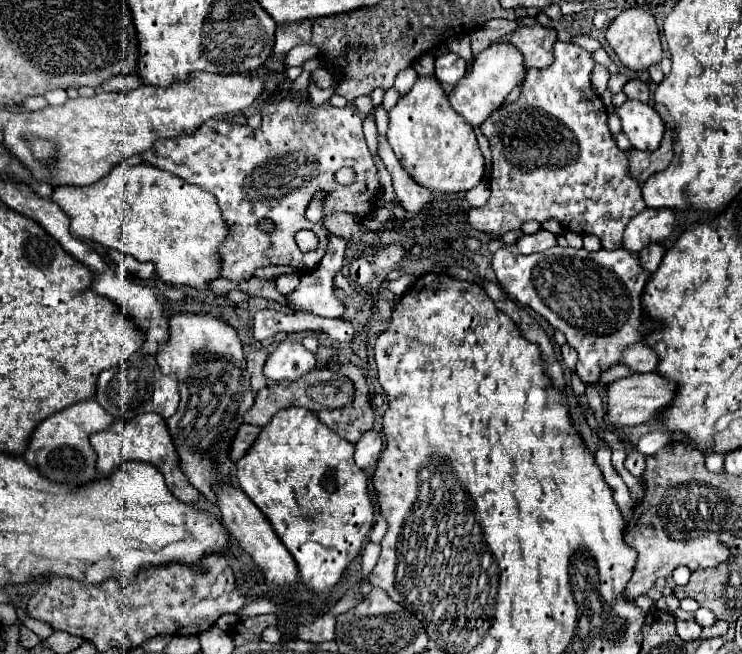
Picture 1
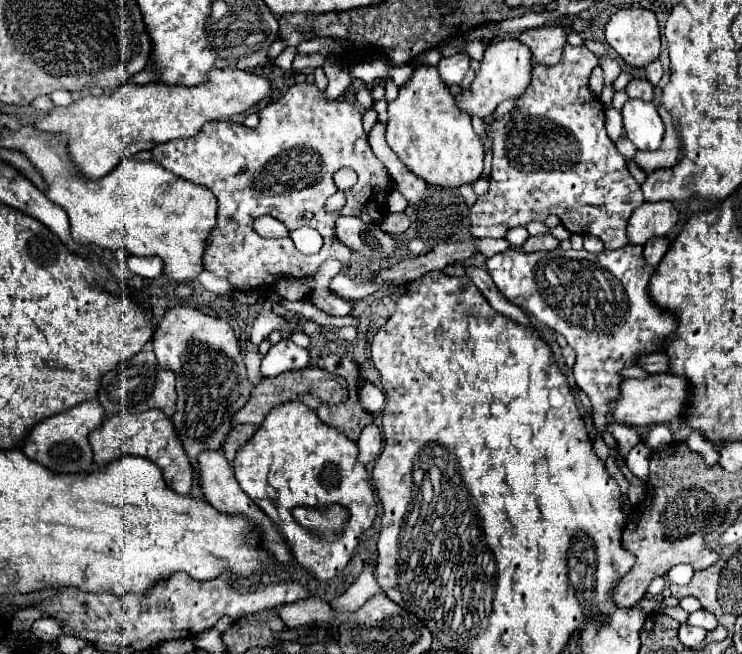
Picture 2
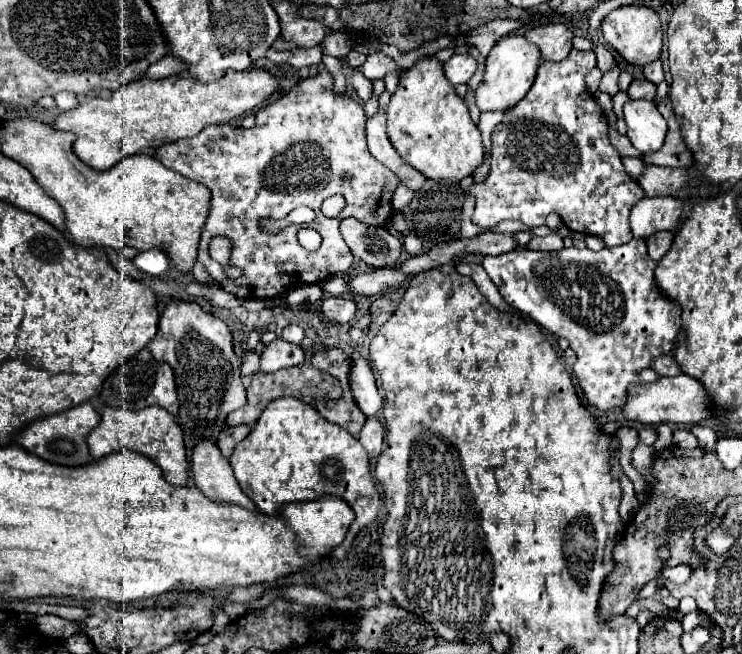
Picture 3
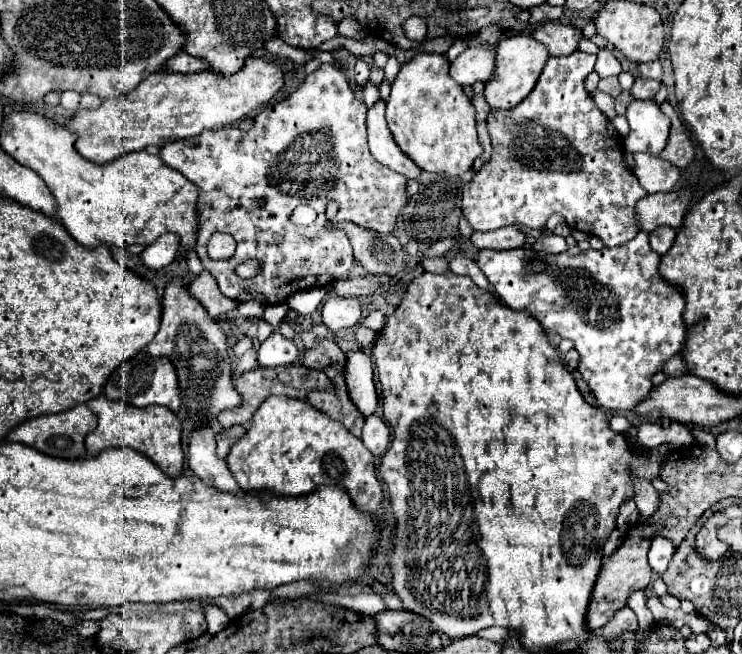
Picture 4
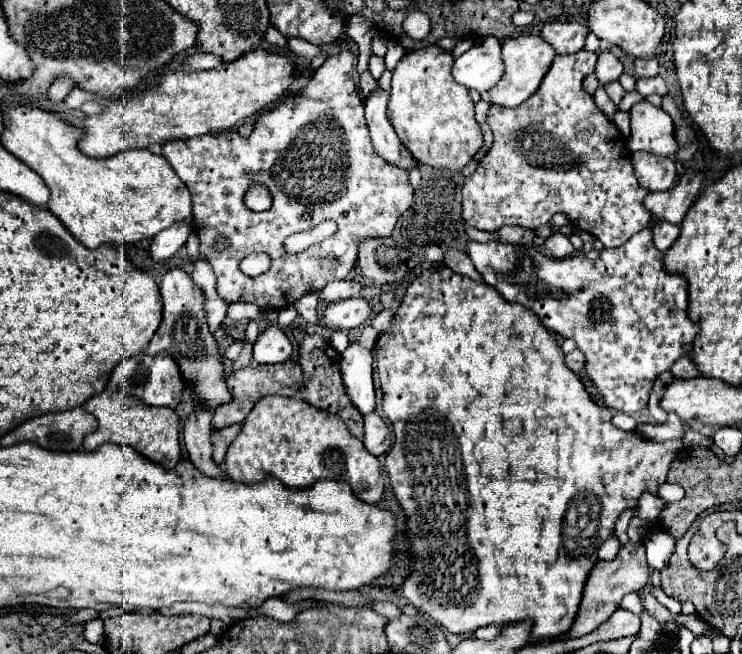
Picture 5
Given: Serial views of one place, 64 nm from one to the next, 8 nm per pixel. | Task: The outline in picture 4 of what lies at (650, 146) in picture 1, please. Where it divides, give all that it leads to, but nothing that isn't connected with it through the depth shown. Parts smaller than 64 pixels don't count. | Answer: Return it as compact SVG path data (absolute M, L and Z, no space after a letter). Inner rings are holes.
M634 100L628 106L626 118L630 122L630 134L624 140L626 152L660 154L666 148L670 120L658 104L652 100Z

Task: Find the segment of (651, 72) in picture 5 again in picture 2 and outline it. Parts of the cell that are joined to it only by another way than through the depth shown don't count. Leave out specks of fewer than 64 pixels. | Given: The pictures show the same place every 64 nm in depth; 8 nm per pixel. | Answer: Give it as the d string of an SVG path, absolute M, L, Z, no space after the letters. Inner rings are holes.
M656 60L656 62L652 62L652 64L646 66L646 78L648 78L654 86L660 82L660 78L662 78L662 64L660 64L660 60Z

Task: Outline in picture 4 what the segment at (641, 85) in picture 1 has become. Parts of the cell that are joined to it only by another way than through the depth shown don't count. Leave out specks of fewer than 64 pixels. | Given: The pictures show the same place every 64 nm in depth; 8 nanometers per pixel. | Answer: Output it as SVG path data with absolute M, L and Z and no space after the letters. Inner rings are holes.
M636 78L634 86L632 86L632 96L638 100L650 100L654 98L654 94L660 90L660 82L658 80L646 80L646 78Z

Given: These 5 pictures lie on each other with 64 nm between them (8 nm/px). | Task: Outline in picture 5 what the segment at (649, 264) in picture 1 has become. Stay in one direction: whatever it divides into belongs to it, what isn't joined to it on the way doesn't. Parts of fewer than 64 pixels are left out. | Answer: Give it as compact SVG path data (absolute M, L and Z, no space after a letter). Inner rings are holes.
M656 222L652 226L652 232L654 232L656 248L666 252L672 246L672 242L680 236L680 226L674 226L674 224L668 224L668 222Z

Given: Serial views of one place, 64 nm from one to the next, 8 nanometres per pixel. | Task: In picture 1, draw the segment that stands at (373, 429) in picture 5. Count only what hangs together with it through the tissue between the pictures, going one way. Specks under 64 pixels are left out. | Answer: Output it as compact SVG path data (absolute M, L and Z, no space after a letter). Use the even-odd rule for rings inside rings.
M368 430L364 436L356 442L356 454L354 460L362 470L372 470L380 458L382 452L382 438L378 430Z

